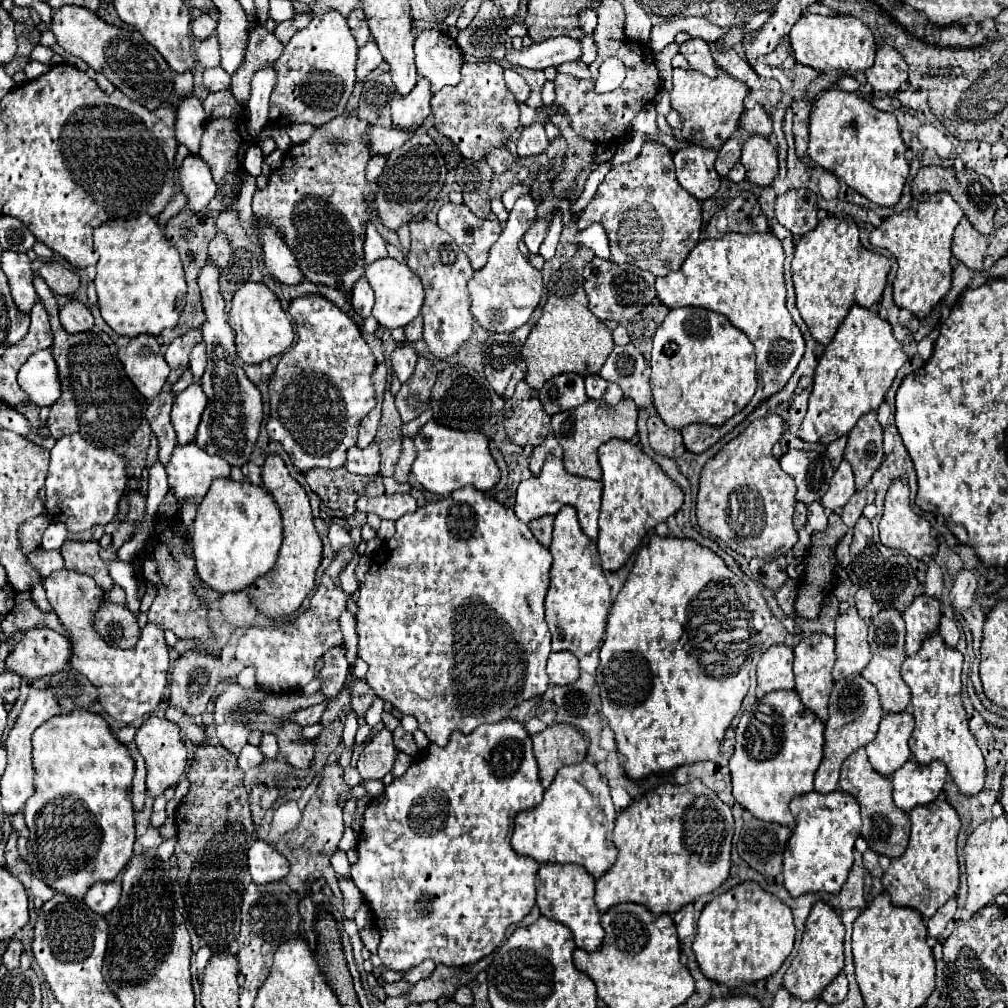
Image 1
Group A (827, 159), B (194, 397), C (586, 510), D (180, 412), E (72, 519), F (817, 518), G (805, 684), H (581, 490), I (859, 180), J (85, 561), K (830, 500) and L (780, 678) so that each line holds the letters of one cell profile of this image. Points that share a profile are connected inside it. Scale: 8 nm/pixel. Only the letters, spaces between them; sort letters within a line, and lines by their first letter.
A I
B D
C H
E
F
G
J
K
L

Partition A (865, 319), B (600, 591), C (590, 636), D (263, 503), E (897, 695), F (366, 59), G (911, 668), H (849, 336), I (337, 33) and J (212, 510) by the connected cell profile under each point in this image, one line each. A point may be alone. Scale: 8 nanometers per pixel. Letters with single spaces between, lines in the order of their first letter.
A H
B C
D J
E
F
G
I

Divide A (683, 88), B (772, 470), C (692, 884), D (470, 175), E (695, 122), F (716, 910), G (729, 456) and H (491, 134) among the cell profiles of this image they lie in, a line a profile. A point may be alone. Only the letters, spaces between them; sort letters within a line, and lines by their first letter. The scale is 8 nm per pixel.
A E
B G
C
D
F
H

